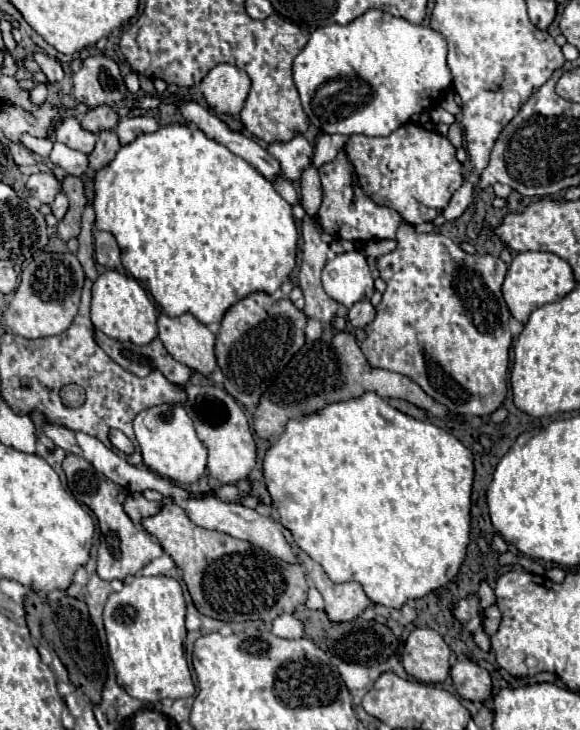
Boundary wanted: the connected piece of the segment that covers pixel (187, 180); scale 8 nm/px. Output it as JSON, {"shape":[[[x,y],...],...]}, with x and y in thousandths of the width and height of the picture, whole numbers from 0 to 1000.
{"shape":[[[293,170],[279,173],[267,182],[250,182],[243,188],[236,188],[229,196],[209,201],[202,207],[202,215],[195,218],[195,223],[188,223],[181,232],[174,232],[164,242],[164,275],[160,275],[164,292],[167,292],[167,303],[164,311],[188,316],[198,322],[202,336],[209,341],[209,360],[212,366],[240,385],[247,388],[267,415],[291,432],[291,434],[309,434],[316,429],[329,429],[340,440],[360,445],[360,442],[378,442],[384,437],[384,429],[412,410],[426,407],[429,401],[440,399],[457,399],[464,404],[471,404],[484,388],[498,379],[498,374],[509,368],[509,352],[512,352],[512,330],[516,330],[516,319],[512,319],[512,308],[509,300],[502,295],[502,281],[484,273],[484,267],[474,262],[471,251],[464,251],[433,223],[426,223],[422,218],[402,212],[391,201],[384,201],[381,196],[360,190],[343,174],[334,170]]]}

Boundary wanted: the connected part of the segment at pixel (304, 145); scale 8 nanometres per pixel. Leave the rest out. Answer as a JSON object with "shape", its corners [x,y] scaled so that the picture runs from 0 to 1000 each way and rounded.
{"shape":[[[509,185],[502,193],[474,193],[460,199],[460,207],[484,223],[484,237],[498,248],[516,248],[519,237],[536,229],[540,201],[522,185]]]}

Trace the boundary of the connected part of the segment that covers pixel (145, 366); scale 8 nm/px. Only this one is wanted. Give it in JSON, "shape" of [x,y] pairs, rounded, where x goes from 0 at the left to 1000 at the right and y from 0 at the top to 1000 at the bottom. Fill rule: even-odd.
{"shape":[[[164,453],[164,467],[198,497],[205,497],[212,505],[226,508],[236,516],[253,516],[260,508],[274,505],[295,525],[319,527],[333,511],[329,505],[322,505],[322,500],[302,495],[274,464],[240,475],[226,467],[209,470],[174,453]]]}

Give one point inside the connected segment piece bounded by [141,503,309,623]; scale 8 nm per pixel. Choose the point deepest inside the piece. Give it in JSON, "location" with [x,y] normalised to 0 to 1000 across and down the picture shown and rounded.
{"location":[397,795]}

